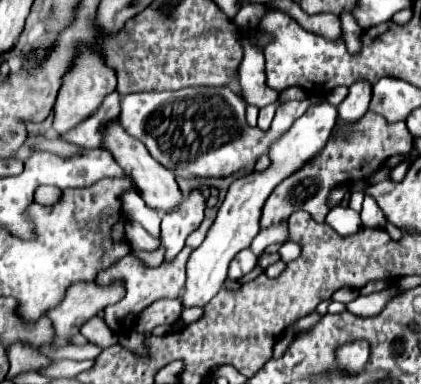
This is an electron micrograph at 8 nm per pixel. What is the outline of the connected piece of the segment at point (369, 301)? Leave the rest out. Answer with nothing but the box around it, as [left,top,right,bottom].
[346,288,398,316]

